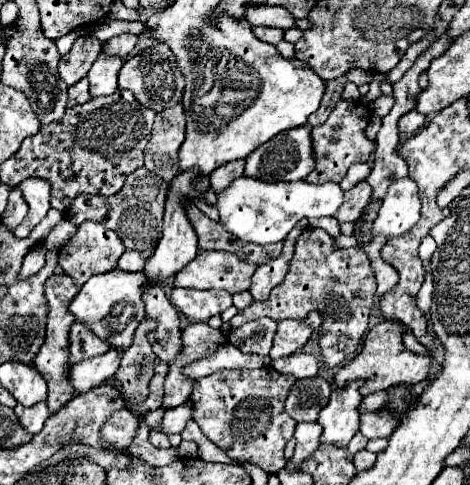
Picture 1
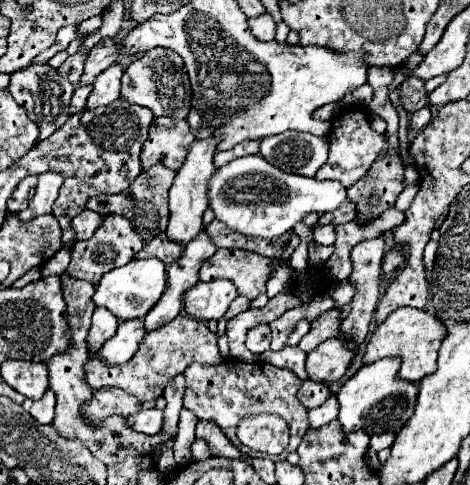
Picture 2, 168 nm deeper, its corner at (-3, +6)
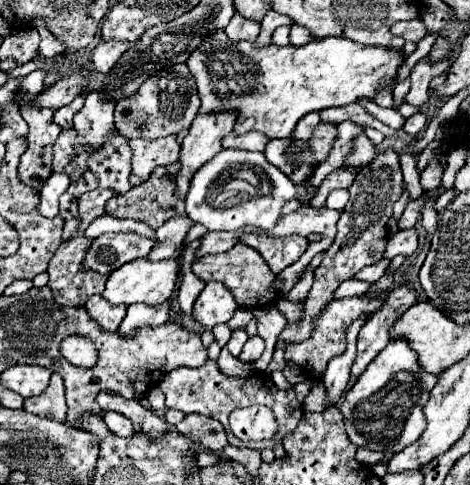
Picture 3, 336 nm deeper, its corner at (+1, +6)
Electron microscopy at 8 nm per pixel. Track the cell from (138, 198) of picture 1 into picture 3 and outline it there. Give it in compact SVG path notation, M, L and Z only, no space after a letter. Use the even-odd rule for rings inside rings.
M174 162L170 166L160 166L156 168L150 178L136 186L136 188L130 188L126 194L120 194L120 196L114 196L108 204L106 204L106 210L110 216L116 216L116 218L134 218L134 220L142 220L146 222L148 226L152 226L154 230L158 226L162 226L166 220L174 218L174 216L182 216L184 214L184 200L178 196L176 192L176 174L178 174L178 168L180 164Z

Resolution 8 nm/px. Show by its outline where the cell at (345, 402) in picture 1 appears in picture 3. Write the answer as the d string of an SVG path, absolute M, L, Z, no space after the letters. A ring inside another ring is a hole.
M404 336L392 338L388 346L360 374L356 384L346 394L344 404L340 406L348 438L356 446L370 450L386 454L400 452L402 448L418 440L418 436L424 432L426 418L422 408L434 384L436 376L418 368L418 356L414 356L408 340Z

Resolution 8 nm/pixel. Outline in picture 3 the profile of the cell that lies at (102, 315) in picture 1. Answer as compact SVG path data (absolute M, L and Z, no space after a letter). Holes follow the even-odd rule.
M138 258L134 262L126 262L122 268L114 270L106 282L106 288L102 296L110 304L136 304L144 302L150 306L166 302L178 282L178 272L180 272L180 262L178 260L148 260L148 258Z

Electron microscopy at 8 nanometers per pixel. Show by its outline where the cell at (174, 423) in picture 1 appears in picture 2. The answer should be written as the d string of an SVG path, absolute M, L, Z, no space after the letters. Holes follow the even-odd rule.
M158 408L140 410L128 420L130 428L134 428L136 432L144 432L144 434L158 434L162 430L162 424L164 424L164 412Z

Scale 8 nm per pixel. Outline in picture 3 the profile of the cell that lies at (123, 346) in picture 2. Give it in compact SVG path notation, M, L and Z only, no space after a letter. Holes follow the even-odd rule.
M134 304L128 306L128 314L120 324L122 336L130 336L134 328L144 328L144 326L160 326L170 320L170 310L172 304L158 304L158 306L146 306L146 304Z

